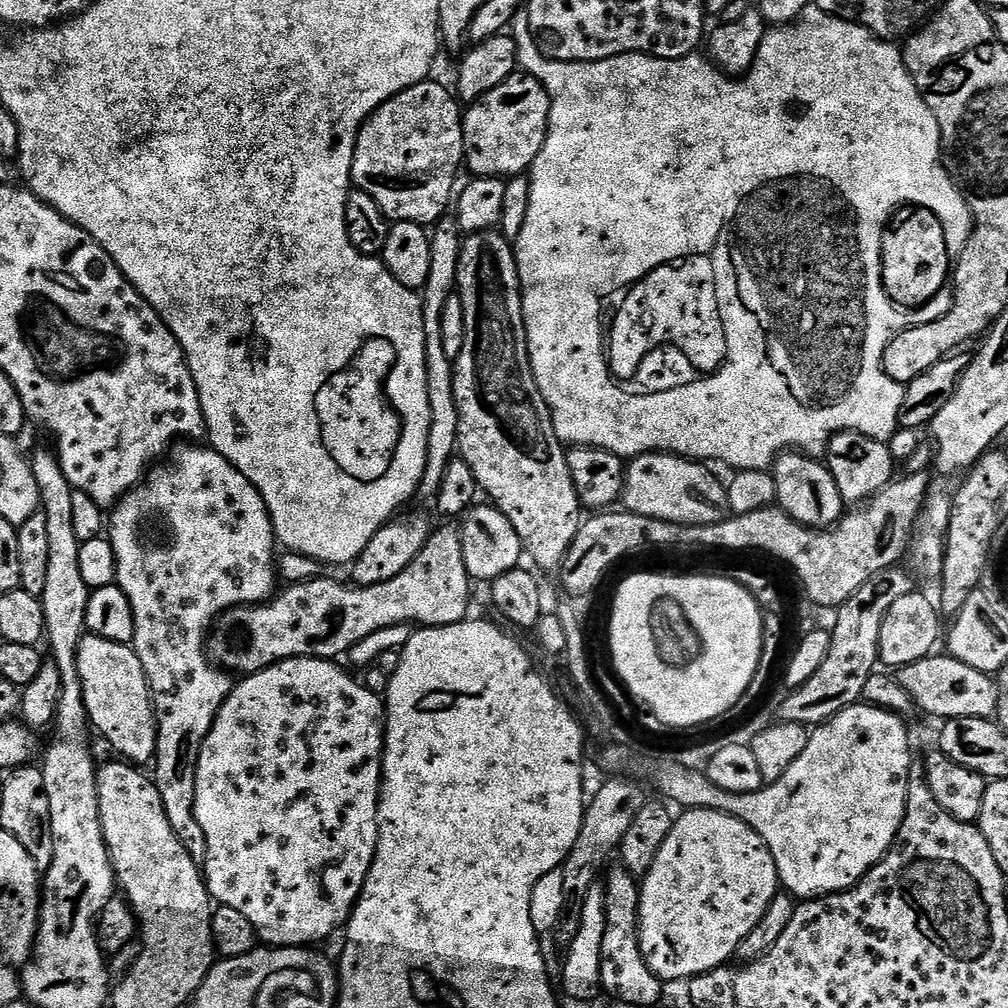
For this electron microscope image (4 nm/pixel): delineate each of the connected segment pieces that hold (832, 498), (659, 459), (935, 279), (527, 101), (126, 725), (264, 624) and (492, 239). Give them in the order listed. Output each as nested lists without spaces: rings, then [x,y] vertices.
[[[785,450],[776,457],[771,469],[776,487],[776,504],[790,518],[808,528],[827,530],[840,522],[846,511],[842,494],[838,494],[838,482],[830,474],[827,463],[805,456],[799,450]]]
[[[647,452],[644,456],[631,457],[624,474],[622,504],[625,509],[639,516],[658,518],[675,524],[717,524],[728,519],[728,490],[725,481],[719,480],[704,462],[687,460],[671,452]]]
[[[901,206],[884,227],[882,254],[884,291],[901,308],[920,308],[945,291],[954,260],[948,250],[948,233],[929,208]]]
[[[514,74],[490,94],[467,105],[464,118],[464,164],[473,177],[525,175],[538,158],[548,133],[550,98],[532,76]]]
[[[85,634],[78,646],[77,668],[91,727],[104,735],[105,742],[120,755],[117,757],[136,766],[151,765],[156,758],[156,712],[152,709],[152,691],[148,688],[135,648],[131,644],[119,644],[101,636]]]
[[[437,527],[432,535],[428,537],[426,546],[422,546],[422,550],[418,554],[418,558],[414,558],[414,562],[410,562],[410,566],[406,566],[406,570],[402,570],[402,574],[398,574],[398,578],[390,578],[390,582],[382,582],[375,584],[369,588],[361,588],[359,586],[349,586],[347,583],[339,584],[336,580],[326,580],[327,578],[319,578],[308,580],[303,584],[288,584],[283,590],[277,591],[271,600],[265,600],[262,604],[254,604],[243,608],[231,608],[223,612],[221,616],[217,616],[212,621],[212,631],[208,634],[206,647],[208,649],[208,659],[216,665],[217,668],[229,673],[237,674],[241,677],[251,676],[254,672],[261,672],[270,666],[280,663],[282,660],[299,660],[302,656],[311,656],[318,660],[335,661],[336,656],[351,653],[352,647],[358,642],[362,642],[362,638],[370,638],[370,634],[374,634],[374,630],[382,630],[386,626],[394,626],[395,624],[411,624],[413,626],[423,626],[426,628],[441,628],[442,626],[450,626],[456,624],[460,620],[465,619],[469,615],[468,612],[468,584],[470,585],[470,577],[466,570],[466,562],[462,558],[462,542],[460,541],[460,533],[455,527],[440,528]]]
[[[473,232],[463,237],[456,286],[466,314],[462,354],[454,361],[459,457],[474,471],[477,487],[492,498],[491,503],[514,526],[521,549],[532,558],[537,565],[534,566],[557,571],[580,529],[582,515],[579,511],[582,505],[571,481],[567,451],[557,437],[549,407],[542,398],[542,390],[538,390],[538,382],[530,366],[528,335],[524,329],[524,297],[520,295],[516,253],[503,232]]]

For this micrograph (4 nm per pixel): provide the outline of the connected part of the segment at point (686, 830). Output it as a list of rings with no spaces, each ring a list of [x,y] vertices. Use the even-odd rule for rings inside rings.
[[[690,808],[675,817],[654,866],[640,884],[640,949],[646,966],[661,981],[687,982],[694,976],[725,967],[735,957],[740,943],[758,926],[766,906],[781,887],[776,863],[762,838],[746,822],[709,808]]]

